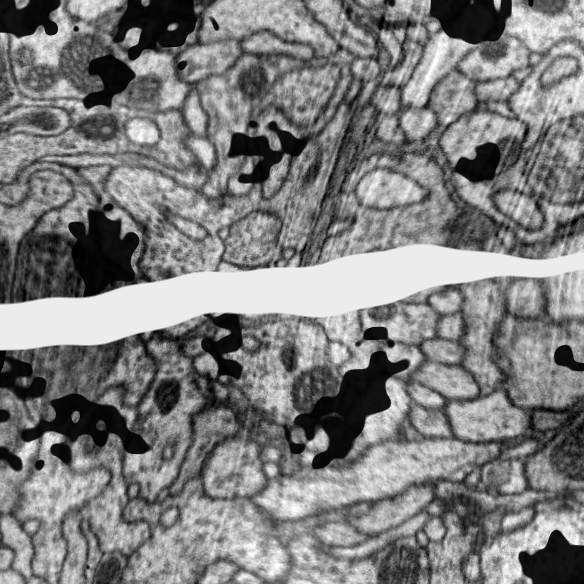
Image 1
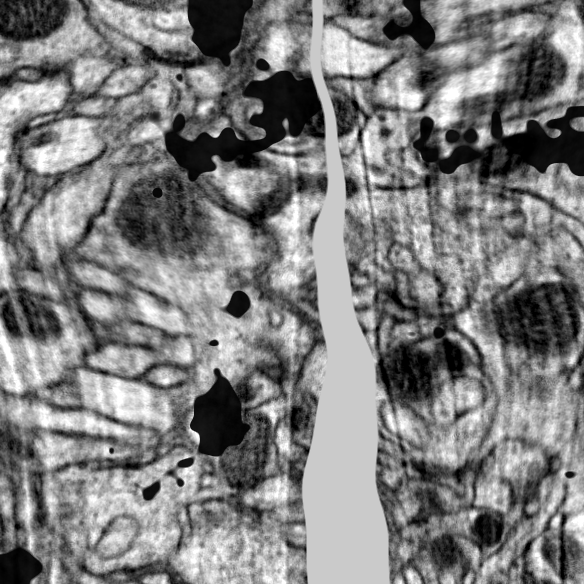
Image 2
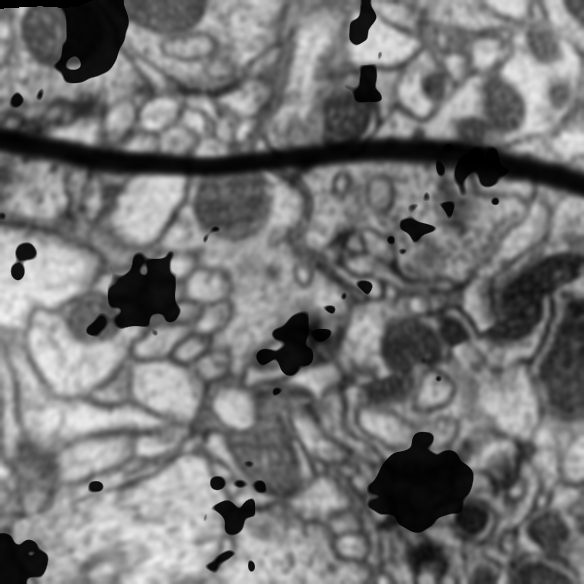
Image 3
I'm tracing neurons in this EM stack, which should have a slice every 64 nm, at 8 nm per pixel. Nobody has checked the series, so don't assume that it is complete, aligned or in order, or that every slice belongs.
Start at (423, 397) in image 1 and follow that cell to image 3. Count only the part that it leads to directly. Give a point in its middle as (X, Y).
(188, 353)

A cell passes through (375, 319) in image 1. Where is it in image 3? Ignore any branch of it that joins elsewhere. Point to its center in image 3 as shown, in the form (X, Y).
(209, 287)

